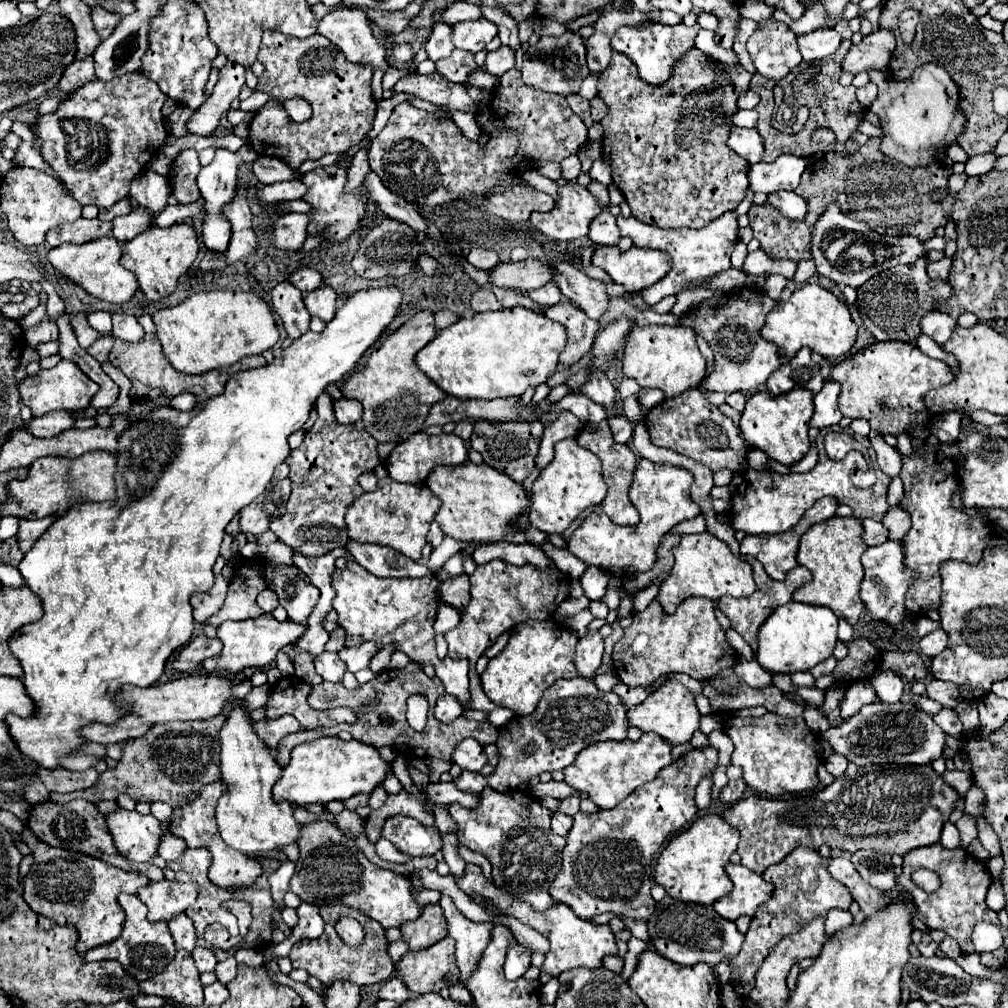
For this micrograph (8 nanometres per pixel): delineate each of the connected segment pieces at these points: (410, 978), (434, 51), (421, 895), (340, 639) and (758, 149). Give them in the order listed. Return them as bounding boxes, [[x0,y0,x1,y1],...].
[[396,936,458,994],[426,22,454,62],[414,890,440,906],[324,628,344,652],[728,126,764,162]]

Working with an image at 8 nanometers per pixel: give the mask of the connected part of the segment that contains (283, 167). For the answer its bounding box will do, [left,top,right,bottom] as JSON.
[250,156,300,184]

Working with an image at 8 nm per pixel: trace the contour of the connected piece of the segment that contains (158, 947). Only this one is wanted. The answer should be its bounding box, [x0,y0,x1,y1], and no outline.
[84,894,176,982]

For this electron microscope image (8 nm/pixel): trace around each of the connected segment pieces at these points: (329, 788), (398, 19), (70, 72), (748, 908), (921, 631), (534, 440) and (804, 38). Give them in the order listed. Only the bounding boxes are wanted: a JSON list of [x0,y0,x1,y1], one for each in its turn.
[[272,738,390,806],[367,6,414,36],[58,56,96,94],[714,864,774,920],[916,618,941,638],[470,422,544,484],[798,30,842,62]]

